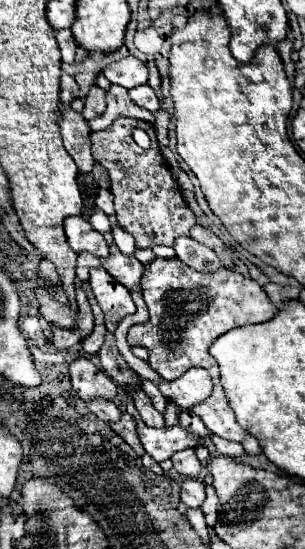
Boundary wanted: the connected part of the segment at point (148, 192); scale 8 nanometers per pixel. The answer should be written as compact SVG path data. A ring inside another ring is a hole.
M120 118L114 120L110 128L102 132L92 132L90 140L94 160L100 162L110 174L110 190L114 194L118 226L134 236L136 248L154 248L156 244L174 246L176 236L190 234L190 228L196 224L196 216L184 202L178 182L172 178L172 170L158 148L156 132L150 122L142 122L136 118ZM134 126L144 128L152 138L152 146L148 150L140 148L132 140L130 134Z

